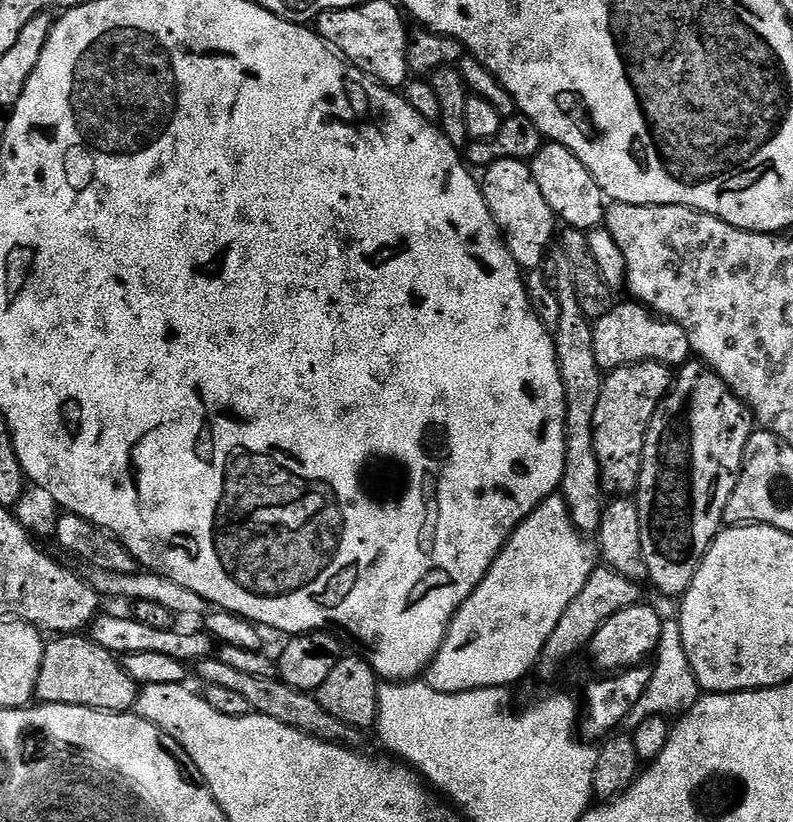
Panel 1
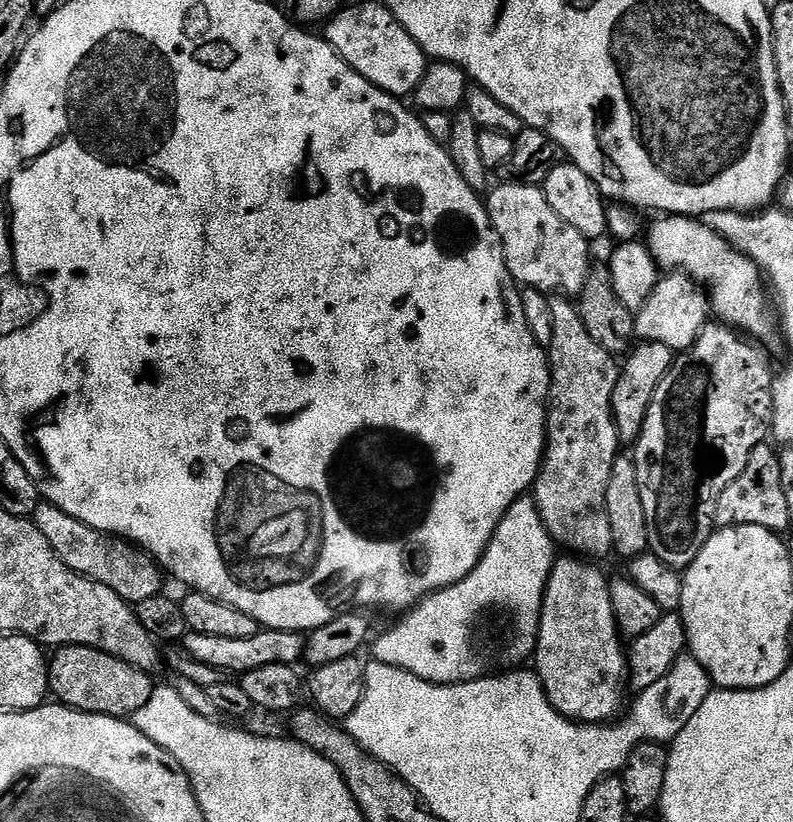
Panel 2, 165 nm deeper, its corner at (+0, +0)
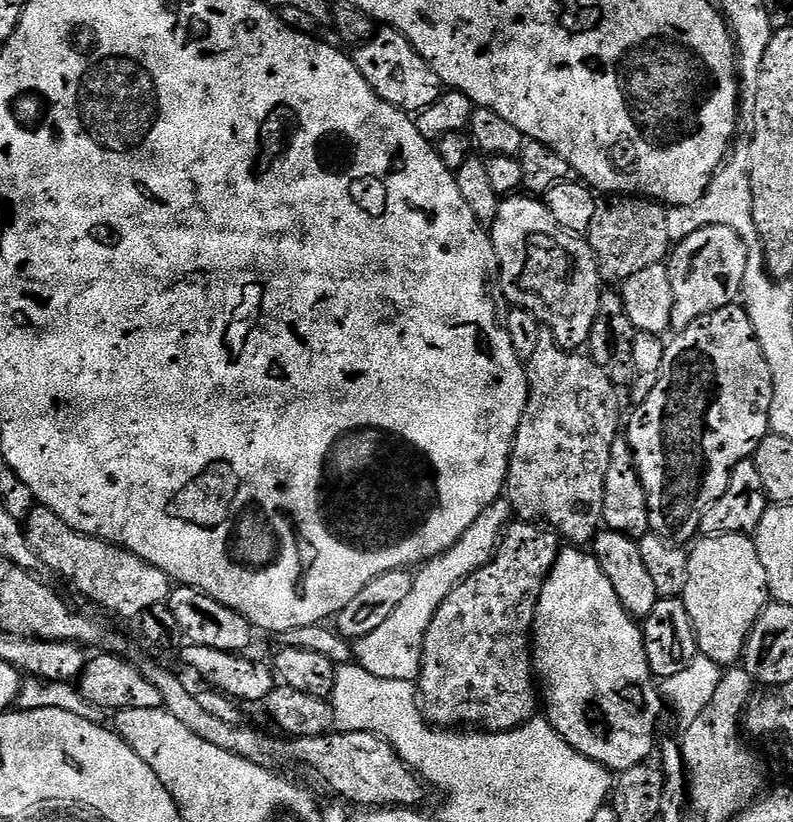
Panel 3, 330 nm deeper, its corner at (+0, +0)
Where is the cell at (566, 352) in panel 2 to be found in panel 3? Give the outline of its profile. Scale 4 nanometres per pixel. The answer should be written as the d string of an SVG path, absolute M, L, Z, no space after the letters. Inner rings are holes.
M551 334L541 335L538 350L526 362L528 373L528 401L522 422L516 431L512 443L512 453L508 459L508 482L506 499L512 503L512 511L519 519L529 522L546 522L557 536L563 538L572 546L588 546L596 539L604 524L604 499L606 498L606 470L610 466L610 450L622 432L622 416L620 420L620 396L616 384L606 378L602 366L593 362L591 355L580 350L569 350L556 343L556 337Z

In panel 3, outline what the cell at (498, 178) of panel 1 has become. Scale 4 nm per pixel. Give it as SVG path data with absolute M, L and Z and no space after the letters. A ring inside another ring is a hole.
M528 194L501 199L490 235L496 251L498 284L500 280L509 305L530 310L556 337L557 344L569 350L583 349L596 321L602 291L600 264L587 239L558 226L543 199Z

